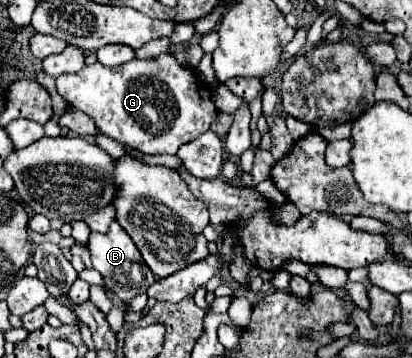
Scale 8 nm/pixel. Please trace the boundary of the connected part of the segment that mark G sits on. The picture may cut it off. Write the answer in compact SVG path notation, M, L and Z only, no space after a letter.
M169 54L153 60L133 58L115 68L97 62L81 68L81 72L57 76L55 84L59 96L75 110L91 116L101 134L151 156L175 154L179 146L207 132L217 116L211 88Z

